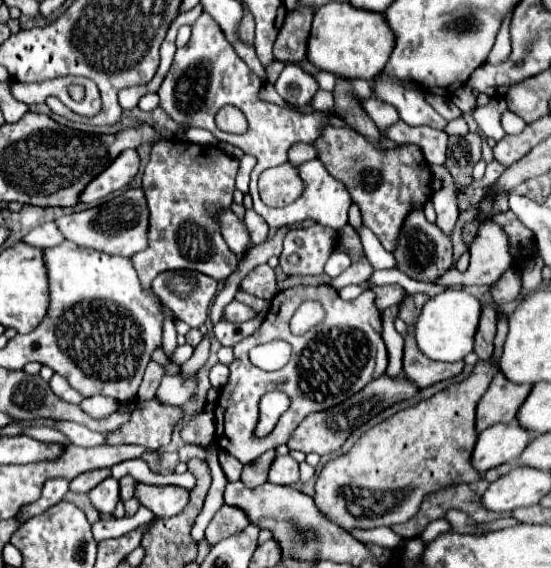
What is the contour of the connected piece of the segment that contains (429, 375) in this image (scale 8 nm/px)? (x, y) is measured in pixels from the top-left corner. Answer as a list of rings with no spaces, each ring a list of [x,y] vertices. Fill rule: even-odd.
[[[411,333],[405,335],[405,357],[403,357],[403,373],[409,381],[413,381],[417,387],[429,387],[437,381],[451,379],[459,375],[463,369],[463,361],[459,363],[443,363],[427,359],[411,339]]]

